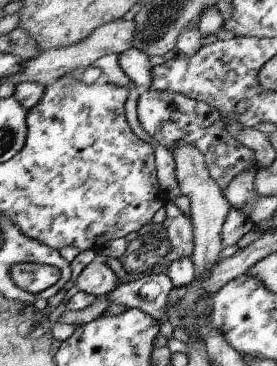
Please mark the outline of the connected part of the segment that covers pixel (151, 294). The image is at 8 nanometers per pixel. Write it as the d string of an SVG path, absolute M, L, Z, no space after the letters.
M154 273L130 283L120 284L110 293L110 301L112 304L125 305L126 309L140 309L154 320L160 321L159 334L170 341L174 339L174 327L164 314L164 309L172 289L173 284L168 275Z

